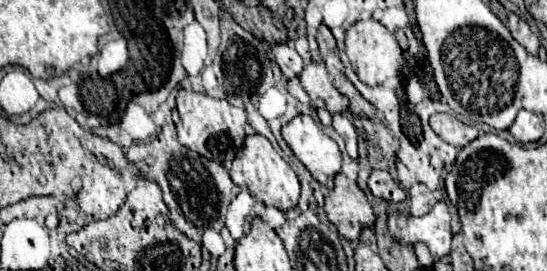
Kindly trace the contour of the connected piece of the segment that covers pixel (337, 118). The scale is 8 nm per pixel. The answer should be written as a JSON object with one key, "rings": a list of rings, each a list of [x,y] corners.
{"rings":[[[335,114],[333,116],[333,128],[345,140],[347,154],[357,162],[357,158],[359,158],[359,154],[357,154],[357,130],[355,130],[351,118],[345,118],[343,114]]]}

